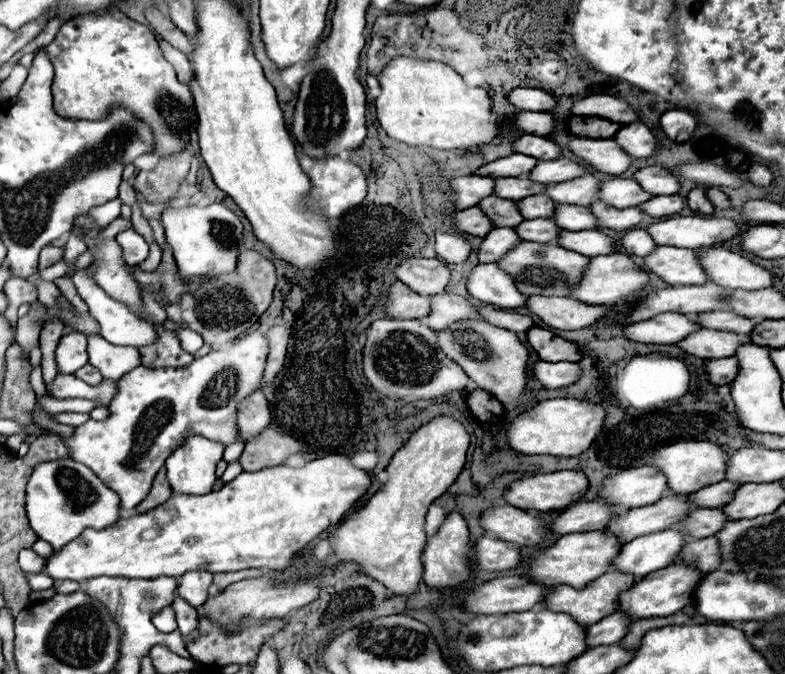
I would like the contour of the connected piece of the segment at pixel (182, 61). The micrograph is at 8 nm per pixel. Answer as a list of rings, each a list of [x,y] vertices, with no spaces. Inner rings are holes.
[[[159,40],[159,48],[161,48],[165,60],[169,60],[169,62],[173,64],[173,68],[175,68],[179,80],[185,82],[185,84],[189,84],[191,78],[193,78],[193,66],[189,64],[187,56],[183,56],[183,52],[179,52],[177,48],[173,48],[173,46],[167,44],[165,40]]]

